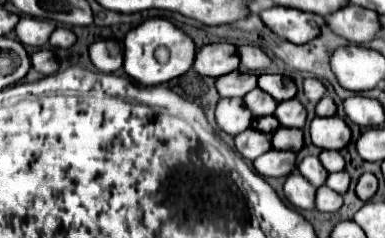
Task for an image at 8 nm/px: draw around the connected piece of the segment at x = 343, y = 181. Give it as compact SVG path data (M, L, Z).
M337 172L337 174L329 174L327 178L327 186L339 194L345 194L349 190L351 184L351 176L347 172Z

